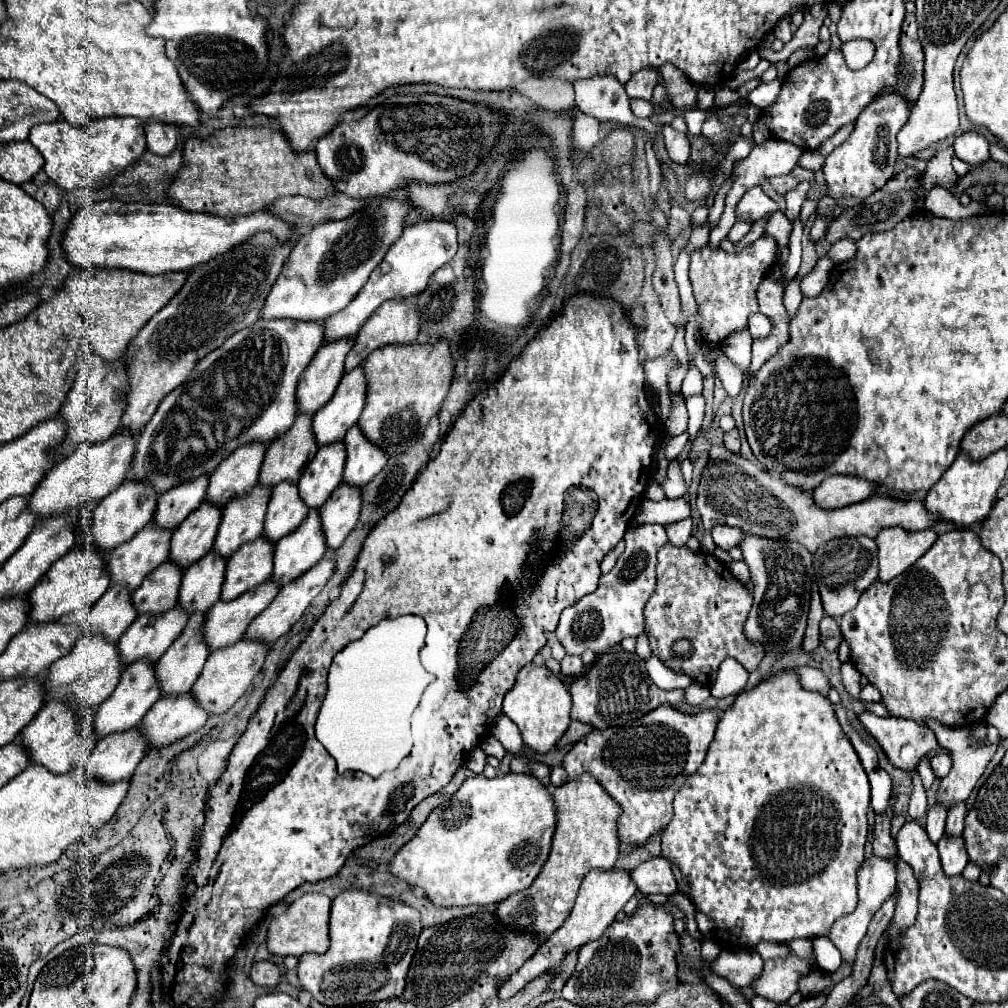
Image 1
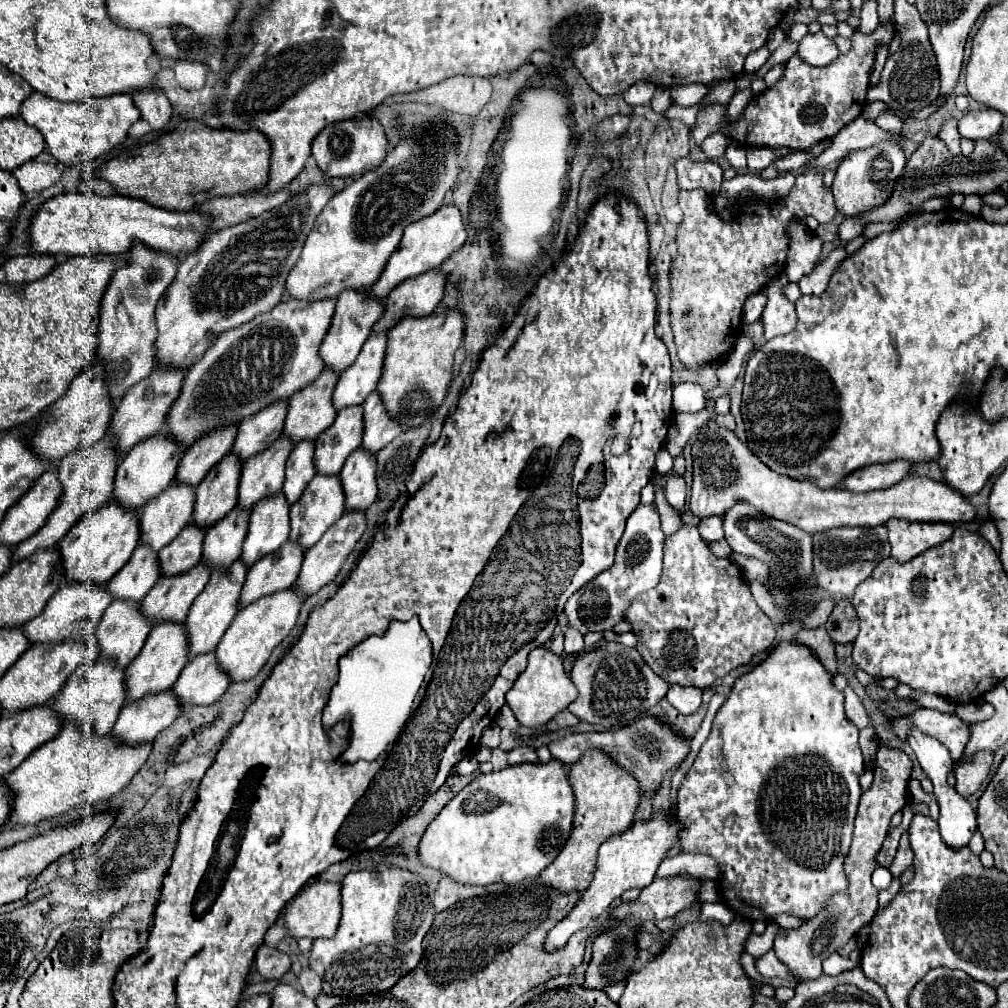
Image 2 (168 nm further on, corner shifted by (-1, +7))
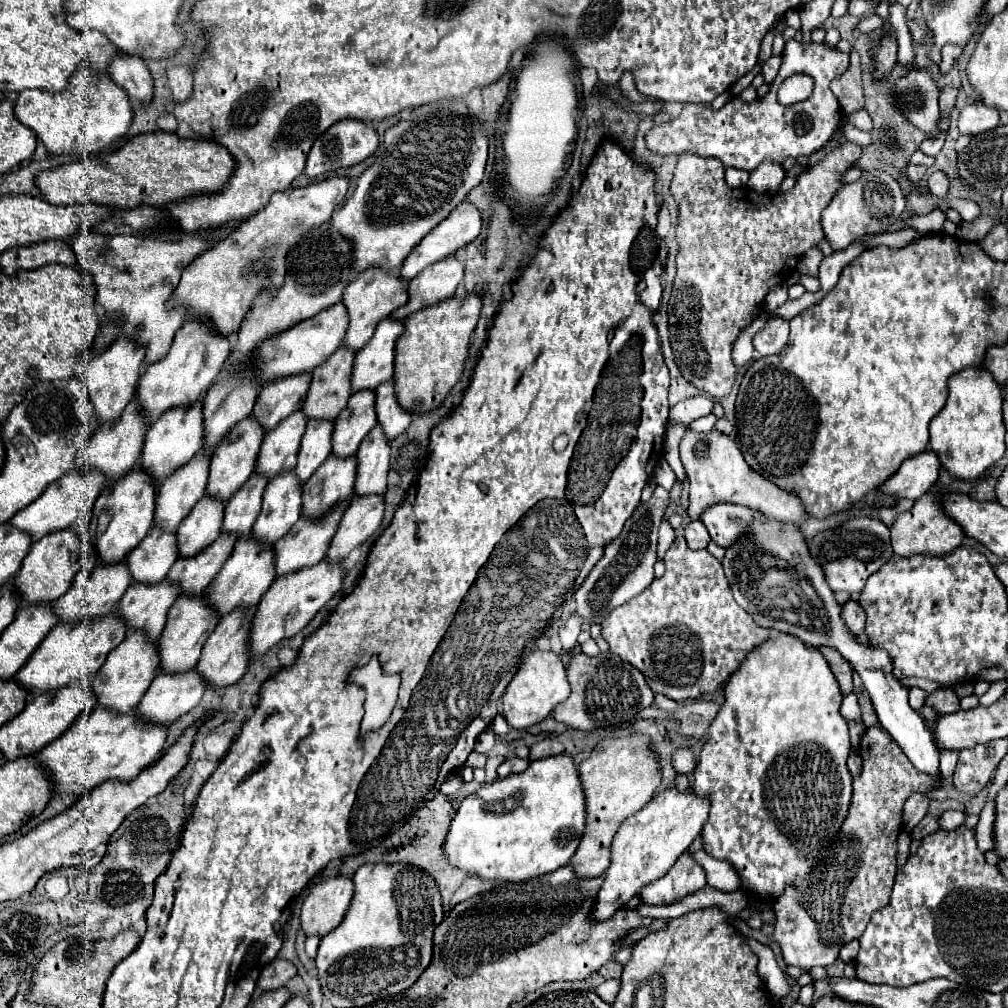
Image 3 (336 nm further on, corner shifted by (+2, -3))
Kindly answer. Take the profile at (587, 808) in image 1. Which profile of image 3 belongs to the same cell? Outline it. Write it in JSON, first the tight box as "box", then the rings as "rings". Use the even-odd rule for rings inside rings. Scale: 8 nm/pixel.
{"box":[569,736,661,878],"rings":[[[647,736],[605,738],[601,740],[589,758],[579,764],[579,778],[585,794],[585,832],[575,856],[569,860],[577,878],[595,878],[609,866],[609,844],[617,828],[637,810],[641,810],[655,794],[661,782],[659,760],[649,750]]]}

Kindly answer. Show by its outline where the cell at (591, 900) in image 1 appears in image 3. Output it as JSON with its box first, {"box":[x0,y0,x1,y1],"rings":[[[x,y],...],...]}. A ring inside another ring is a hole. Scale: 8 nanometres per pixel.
{"box":[589,788,709,920],"rings":[[[677,788],[663,790],[643,810],[627,818],[611,844],[611,864],[605,872],[603,886],[591,908],[589,920],[607,920],[633,896],[637,896],[647,884],[659,880],[669,872],[675,860],[691,846],[699,836],[709,814],[709,800],[697,798],[693,792],[681,794]]]}

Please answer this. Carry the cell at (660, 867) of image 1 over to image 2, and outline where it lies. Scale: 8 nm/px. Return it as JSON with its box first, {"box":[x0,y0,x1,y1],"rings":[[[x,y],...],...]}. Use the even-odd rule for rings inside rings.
{"box":[658,854,720,880],"rings":[[[676,854],[672,858],[666,858],[660,868],[658,874],[660,878],[668,878],[674,874],[686,872],[694,878],[704,878],[704,880],[716,880],[720,878],[720,870],[716,870],[716,860],[712,856],[704,856],[704,854]]]}

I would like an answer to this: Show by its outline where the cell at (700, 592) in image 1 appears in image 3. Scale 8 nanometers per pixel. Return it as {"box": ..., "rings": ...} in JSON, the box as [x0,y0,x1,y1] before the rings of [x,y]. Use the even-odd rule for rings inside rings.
{"box":[601,536,769,702],"rings":[[[677,536],[665,554],[665,574],[655,578],[641,596],[615,608],[601,622],[601,630],[611,652],[639,668],[653,692],[665,694],[677,702],[715,692],[745,662],[747,654],[769,638],[769,628],[761,628],[753,616],[735,602],[721,562],[709,556],[707,550],[689,550],[683,536]]]}

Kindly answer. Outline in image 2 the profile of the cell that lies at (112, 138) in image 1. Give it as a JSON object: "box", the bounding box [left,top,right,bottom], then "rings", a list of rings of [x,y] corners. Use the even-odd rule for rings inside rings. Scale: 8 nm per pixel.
{"box":[20,92,140,164],"rings":[[[32,92],[20,106],[20,116],[44,136],[52,156],[62,164],[82,164],[110,152],[126,140],[128,128],[140,118],[130,94],[112,94],[108,98],[88,98],[84,102],[58,102],[40,92]]]}

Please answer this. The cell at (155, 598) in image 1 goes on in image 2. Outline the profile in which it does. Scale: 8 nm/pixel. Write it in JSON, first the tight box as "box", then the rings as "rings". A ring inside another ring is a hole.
{"box":[158,522,206,576],"rings":[[[192,522],[186,524],[184,530],[158,552],[162,576],[184,574],[196,566],[196,562],[200,562],[200,546],[204,542],[204,534],[206,530],[192,526]]]}

